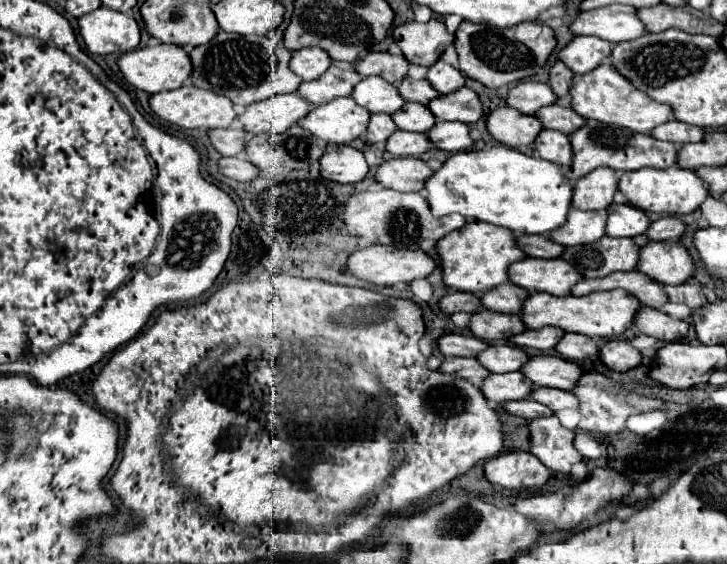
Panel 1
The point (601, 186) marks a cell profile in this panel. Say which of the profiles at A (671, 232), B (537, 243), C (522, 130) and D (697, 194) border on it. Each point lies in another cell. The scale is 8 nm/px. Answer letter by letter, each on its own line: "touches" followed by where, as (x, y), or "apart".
A: apart
B: apart
C: apart
D: touches (618, 180)

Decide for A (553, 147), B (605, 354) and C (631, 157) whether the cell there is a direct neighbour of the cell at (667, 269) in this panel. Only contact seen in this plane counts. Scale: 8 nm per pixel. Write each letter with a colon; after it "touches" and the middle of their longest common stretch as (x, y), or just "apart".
A: apart
B: apart
C: apart

